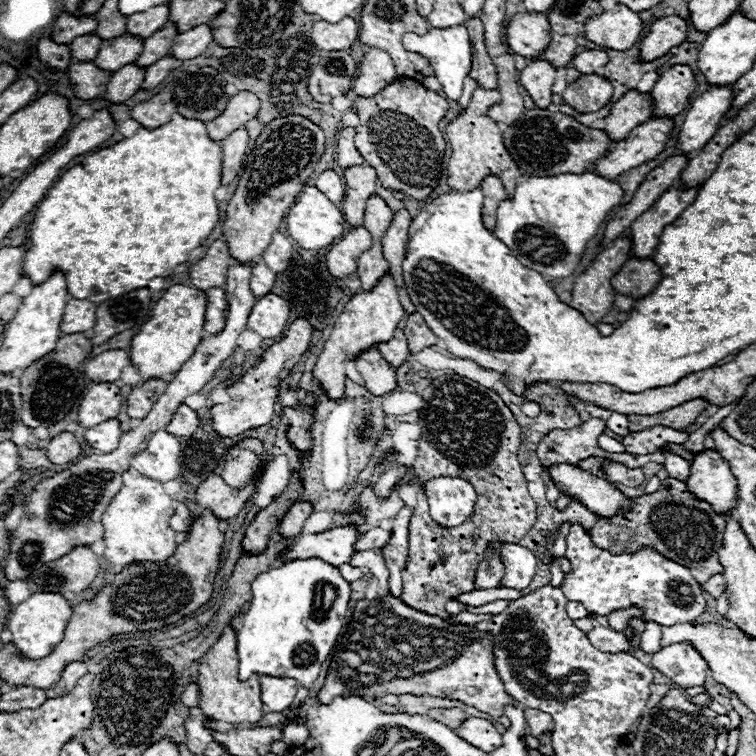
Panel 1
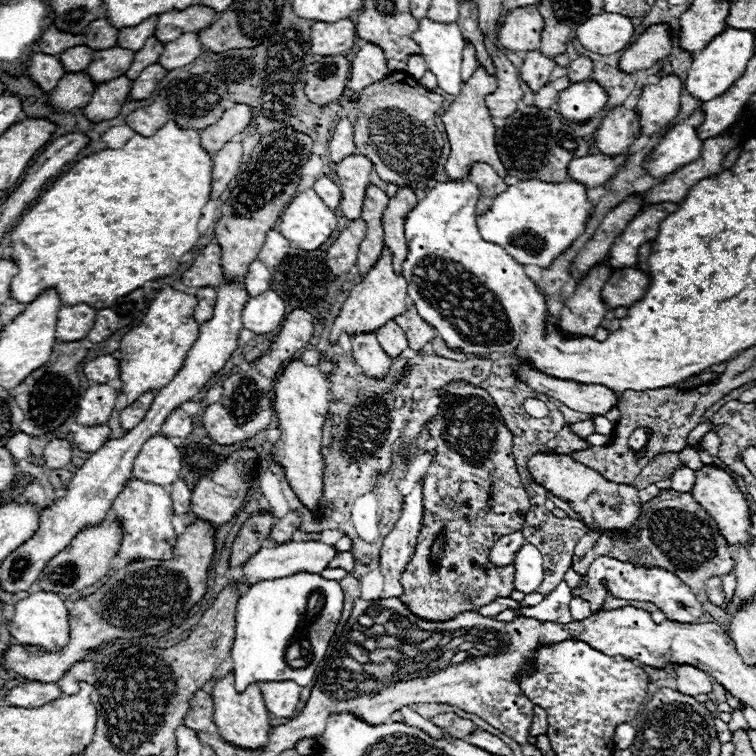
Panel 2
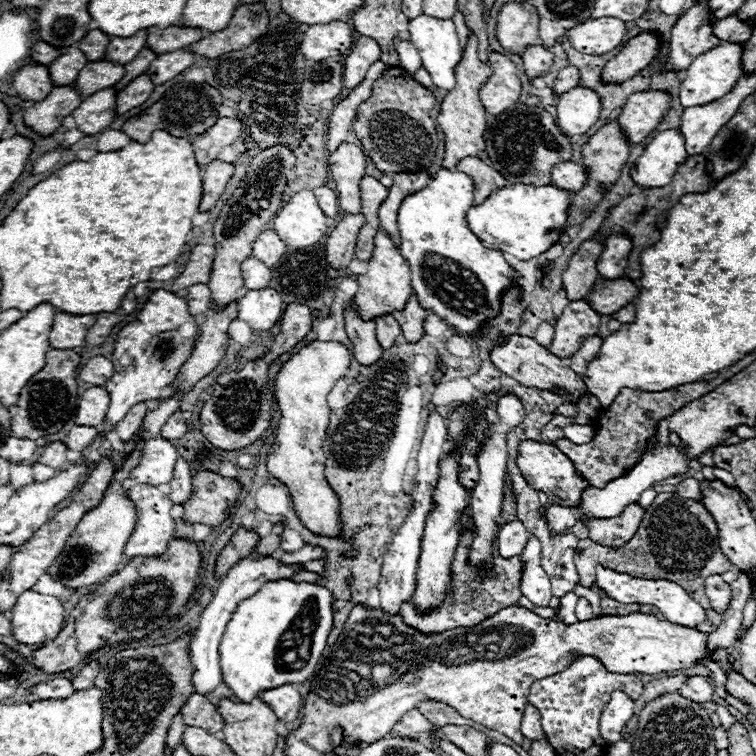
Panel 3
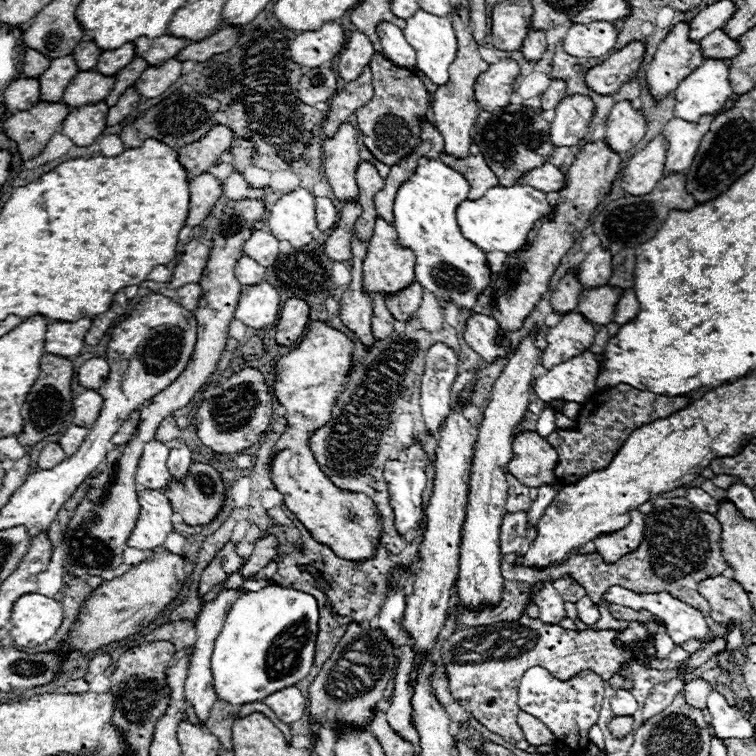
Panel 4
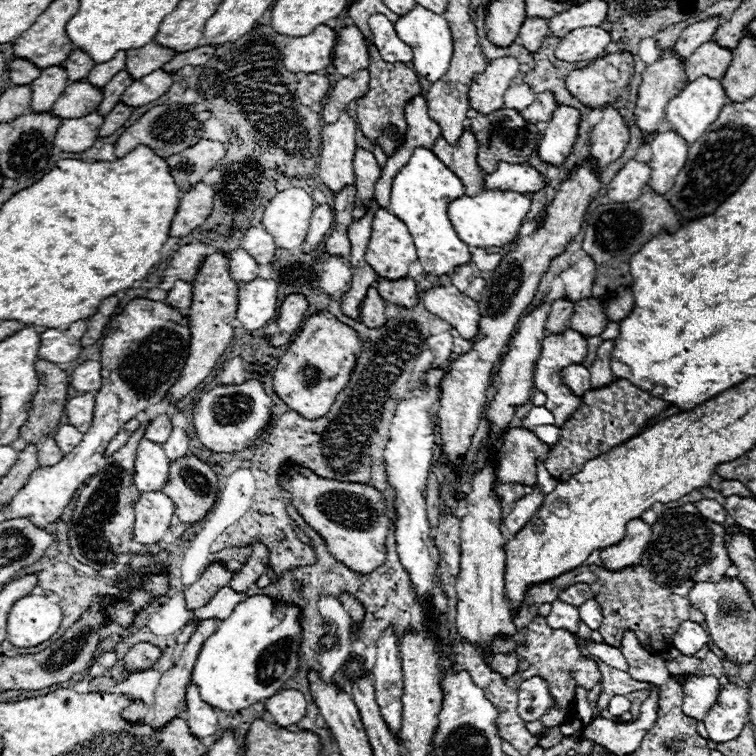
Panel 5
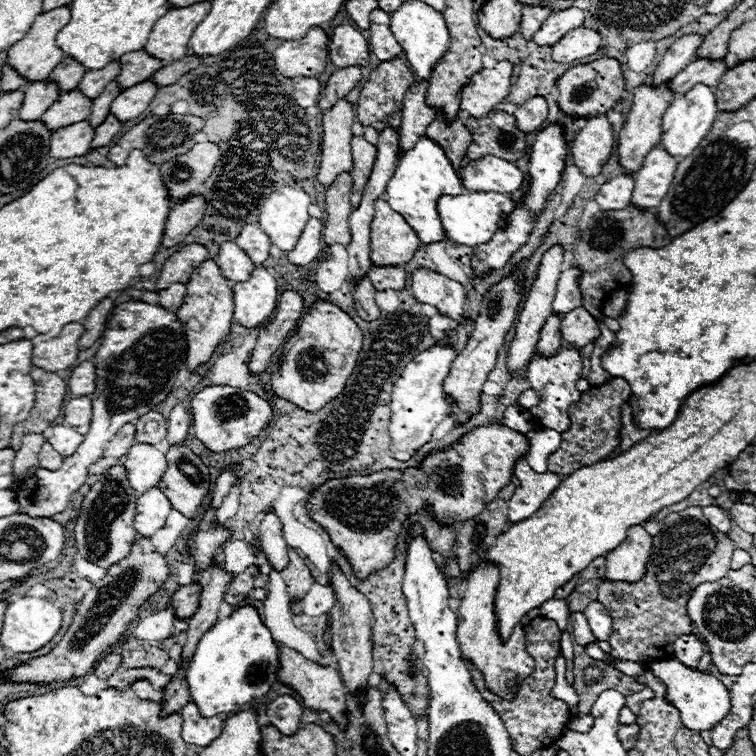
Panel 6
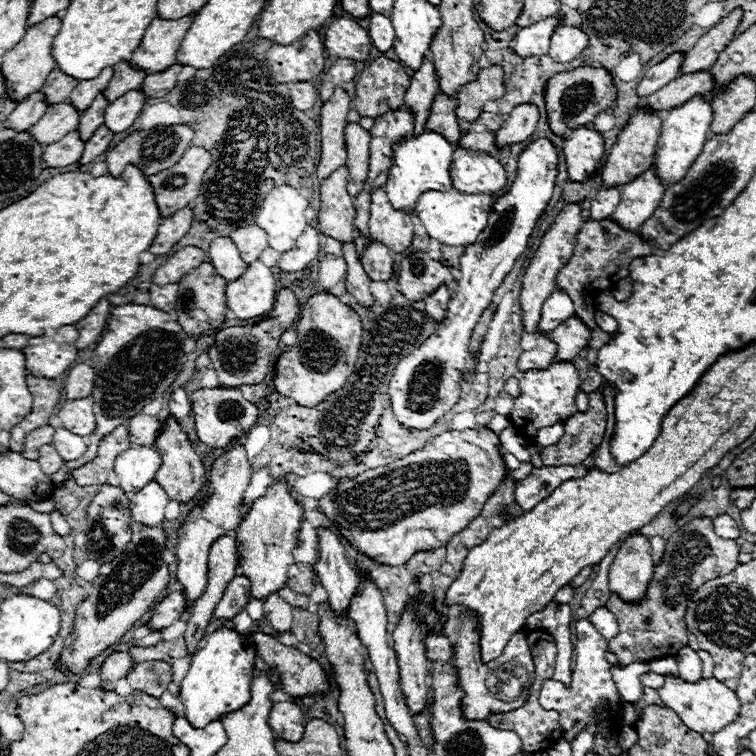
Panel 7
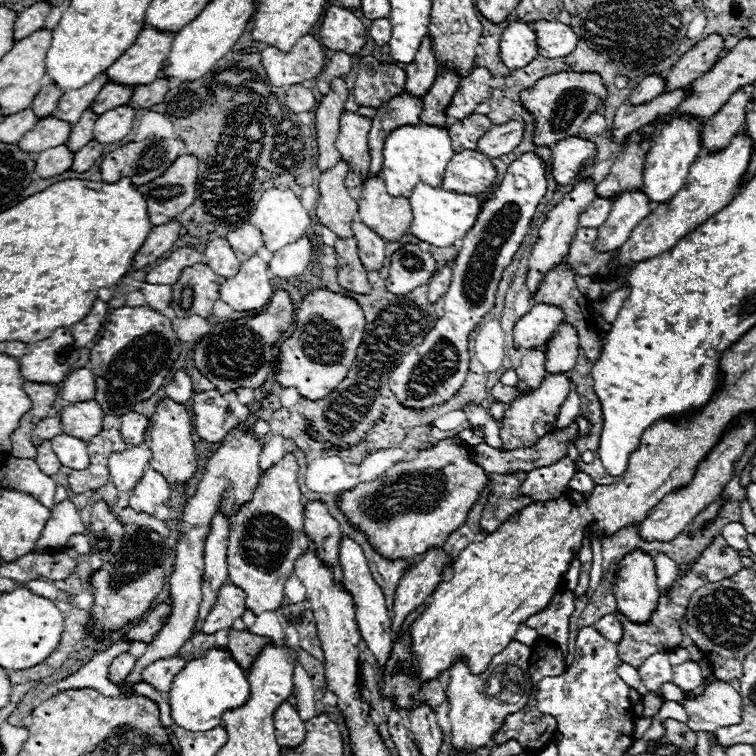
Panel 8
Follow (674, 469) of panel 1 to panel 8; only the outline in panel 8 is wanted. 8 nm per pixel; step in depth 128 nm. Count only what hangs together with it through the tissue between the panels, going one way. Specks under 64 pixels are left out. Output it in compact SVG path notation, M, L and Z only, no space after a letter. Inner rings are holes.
M730 522L722 528L722 536L724 540L734 548L734 550L746 550L748 548L748 542L746 542L746 536L748 532L744 530L744 526L740 522Z

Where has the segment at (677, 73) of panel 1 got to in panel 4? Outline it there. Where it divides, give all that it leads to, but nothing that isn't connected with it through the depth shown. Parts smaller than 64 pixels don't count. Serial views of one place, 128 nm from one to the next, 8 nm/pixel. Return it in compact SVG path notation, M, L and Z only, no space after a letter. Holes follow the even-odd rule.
M618 102L612 106L608 114L608 128L606 128L606 144L610 150L622 154L628 152L634 144L642 140L646 132L644 116L630 106L630 102Z

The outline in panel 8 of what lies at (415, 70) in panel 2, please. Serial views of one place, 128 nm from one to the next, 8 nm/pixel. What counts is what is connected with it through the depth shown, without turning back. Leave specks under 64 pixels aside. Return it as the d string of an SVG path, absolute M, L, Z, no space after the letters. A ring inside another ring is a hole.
M378 18L372 22L372 26L368 28L368 36L378 44L378 46L384 46L390 42L392 38L392 26L386 18Z

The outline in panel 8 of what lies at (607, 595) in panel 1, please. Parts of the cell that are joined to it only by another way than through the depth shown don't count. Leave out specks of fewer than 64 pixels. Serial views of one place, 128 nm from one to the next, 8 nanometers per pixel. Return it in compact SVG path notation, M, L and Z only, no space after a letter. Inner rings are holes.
M686 660L684 664L676 666L674 668L674 684L680 686L684 692L688 690L694 690L702 684L702 672L700 672L700 666L698 662L692 662L692 660Z

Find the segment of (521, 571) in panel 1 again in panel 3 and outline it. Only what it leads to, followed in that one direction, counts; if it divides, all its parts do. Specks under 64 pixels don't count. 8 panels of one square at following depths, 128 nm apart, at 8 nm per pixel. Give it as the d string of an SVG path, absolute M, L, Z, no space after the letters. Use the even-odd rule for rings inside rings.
M532 534L526 542L526 548L522 550L524 572L522 572L520 590L534 606L550 606L552 586L546 572L540 566L540 552L542 552L540 540Z

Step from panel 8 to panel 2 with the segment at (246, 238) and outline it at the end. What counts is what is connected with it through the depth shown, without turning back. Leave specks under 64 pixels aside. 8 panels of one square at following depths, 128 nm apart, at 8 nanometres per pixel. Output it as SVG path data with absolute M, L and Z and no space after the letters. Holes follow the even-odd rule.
M268 230L266 232L266 240L264 240L264 246L260 248L258 252L258 260L264 262L268 268L280 264L286 254L290 250L290 242L276 230Z

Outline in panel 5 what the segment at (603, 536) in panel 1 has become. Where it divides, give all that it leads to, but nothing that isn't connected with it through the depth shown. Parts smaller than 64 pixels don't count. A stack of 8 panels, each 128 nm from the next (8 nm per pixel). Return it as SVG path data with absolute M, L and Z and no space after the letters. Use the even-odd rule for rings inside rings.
M694 504L670 508L652 526L652 540L642 556L640 566L630 566L620 572L610 572L598 566L578 566L576 570L562 574L554 582L532 586L526 592L526 602L514 618L514 624L518 630L524 628L538 614L540 604L554 602L558 598L558 592L572 584L586 582L592 588L596 602L604 610L600 634L604 636L606 644L622 648L624 630L632 630L644 650L652 654L668 652L672 648L672 636L682 622L704 622L702 612L692 608L686 598L692 586L696 582L722 580L730 564L732 560L728 558L728 550L724 546L724 526L704 518ZM616 608L620 608L620 618L614 616Z

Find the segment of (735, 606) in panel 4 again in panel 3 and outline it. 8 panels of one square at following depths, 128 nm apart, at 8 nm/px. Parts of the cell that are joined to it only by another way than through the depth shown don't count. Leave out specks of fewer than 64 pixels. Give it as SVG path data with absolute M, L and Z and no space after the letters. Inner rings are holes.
M712 574L704 582L704 590L706 590L708 598L710 598L710 604L712 604L714 612L724 614L728 610L728 606L730 606L730 598L732 598L730 584L726 584L720 574Z

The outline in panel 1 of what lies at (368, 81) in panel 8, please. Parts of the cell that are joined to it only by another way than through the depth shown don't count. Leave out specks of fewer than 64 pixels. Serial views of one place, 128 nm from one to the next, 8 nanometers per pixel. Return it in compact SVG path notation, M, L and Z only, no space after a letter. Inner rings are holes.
M396 78L396 82L388 84L384 90L374 94L372 98L362 98L362 96L356 98L356 114L360 118L360 124L356 126L356 148L360 150L364 160L372 164L384 188L402 190L414 200L428 198L428 194L436 188L442 174L446 140L438 128L438 122L444 118L446 112L448 112L448 102L436 92L426 90L420 82L412 78Z

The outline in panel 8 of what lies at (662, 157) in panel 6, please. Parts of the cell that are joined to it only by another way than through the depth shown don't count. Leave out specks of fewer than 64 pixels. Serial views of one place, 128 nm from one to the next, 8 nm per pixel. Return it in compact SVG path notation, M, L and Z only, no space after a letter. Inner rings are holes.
M626 192L616 196L608 222L598 228L596 250L608 252L622 246L634 226L652 212L652 204L644 192Z

